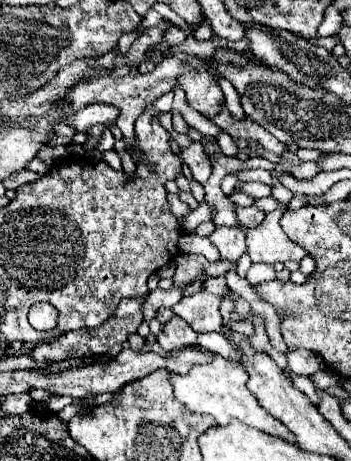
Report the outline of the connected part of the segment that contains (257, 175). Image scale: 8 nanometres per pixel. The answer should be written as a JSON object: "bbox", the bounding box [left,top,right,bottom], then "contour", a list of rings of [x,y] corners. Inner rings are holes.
{"bbox":[237,169,273,185],"contour":[[[265,169],[239,171],[237,175],[239,175],[239,179],[243,179],[243,181],[261,181],[261,183],[265,183],[265,185],[271,185],[271,183],[273,183],[273,181],[271,181],[271,173],[265,171]]]}

